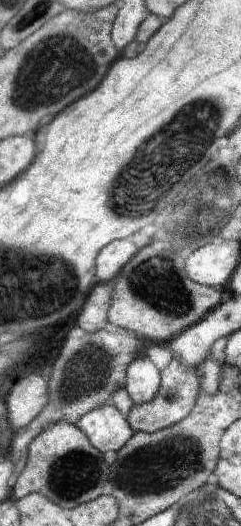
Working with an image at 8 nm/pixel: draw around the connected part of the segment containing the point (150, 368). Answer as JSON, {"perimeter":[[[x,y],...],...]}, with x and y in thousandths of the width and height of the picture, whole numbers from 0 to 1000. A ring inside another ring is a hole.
{"perimeter":[[[614,675],[531,698],[519,743],[556,770],[614,768],[660,747],[668,711]]]}

